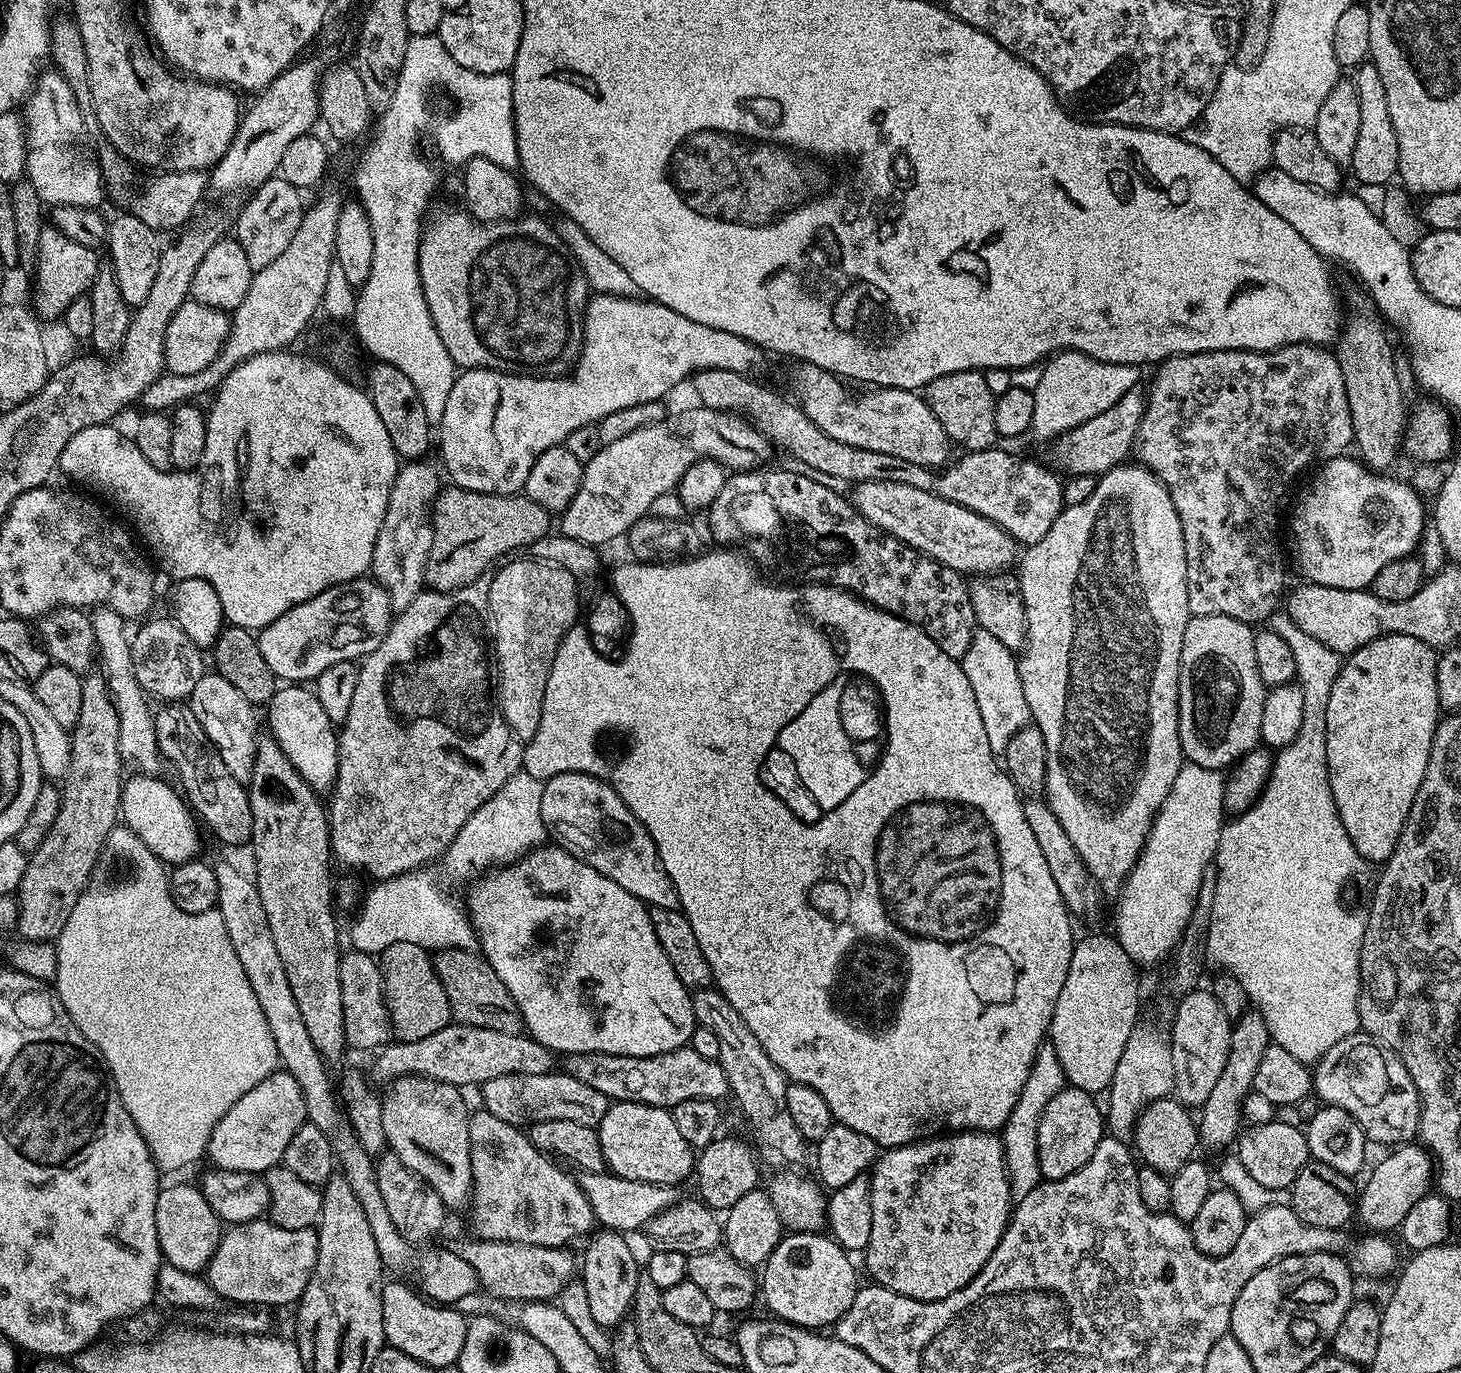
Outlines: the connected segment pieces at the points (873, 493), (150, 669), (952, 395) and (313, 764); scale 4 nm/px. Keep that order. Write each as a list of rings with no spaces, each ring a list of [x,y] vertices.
[[[862,481],[855,485],[856,493],[851,493],[850,499],[856,509],[863,514],[874,526],[878,526],[886,534],[906,542],[914,550],[925,552],[930,558],[942,562],[942,566],[950,566],[955,572],[969,574],[979,578],[1004,574],[1008,568],[1017,563],[1018,544],[1005,530],[995,524],[990,518],[959,505],[958,502],[948,501],[946,498],[935,496],[926,490],[918,490],[915,486],[903,485],[902,482],[874,482]]]
[[[172,618],[152,619],[145,619],[139,625],[141,628],[137,632],[135,629],[131,637],[134,674],[149,697],[157,696],[160,702],[187,701],[194,686],[198,686],[198,678],[202,678],[206,671],[205,653],[186,636],[185,631]]]
[[[983,371],[959,372],[946,374],[926,389],[926,399],[930,410],[934,410],[934,418],[942,422],[942,430],[946,430],[949,440],[957,449],[965,453],[984,451],[997,443],[996,427],[994,426],[994,406],[997,393],[992,392]]]
[[[280,686],[266,705],[268,728],[272,739],[278,742],[282,754],[290,758],[294,770],[317,794],[324,794],[336,782],[338,766],[337,725],[326,718],[322,702],[318,702],[315,691],[308,686]]]

